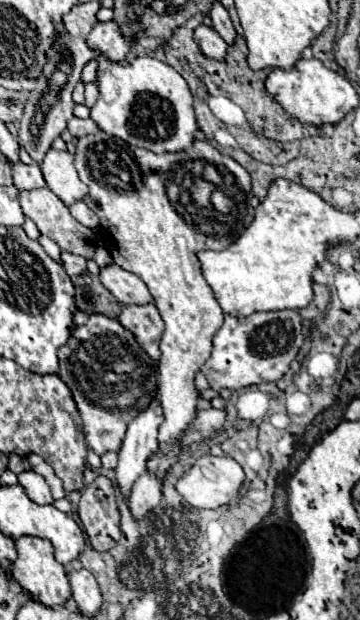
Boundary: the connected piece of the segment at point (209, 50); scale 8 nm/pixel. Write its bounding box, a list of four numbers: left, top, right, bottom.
[195,24,227,60]

